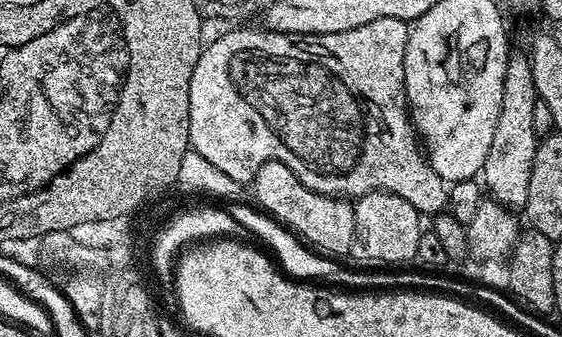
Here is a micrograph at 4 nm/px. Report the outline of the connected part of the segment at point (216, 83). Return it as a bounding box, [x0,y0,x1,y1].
[188,17,450,214]

